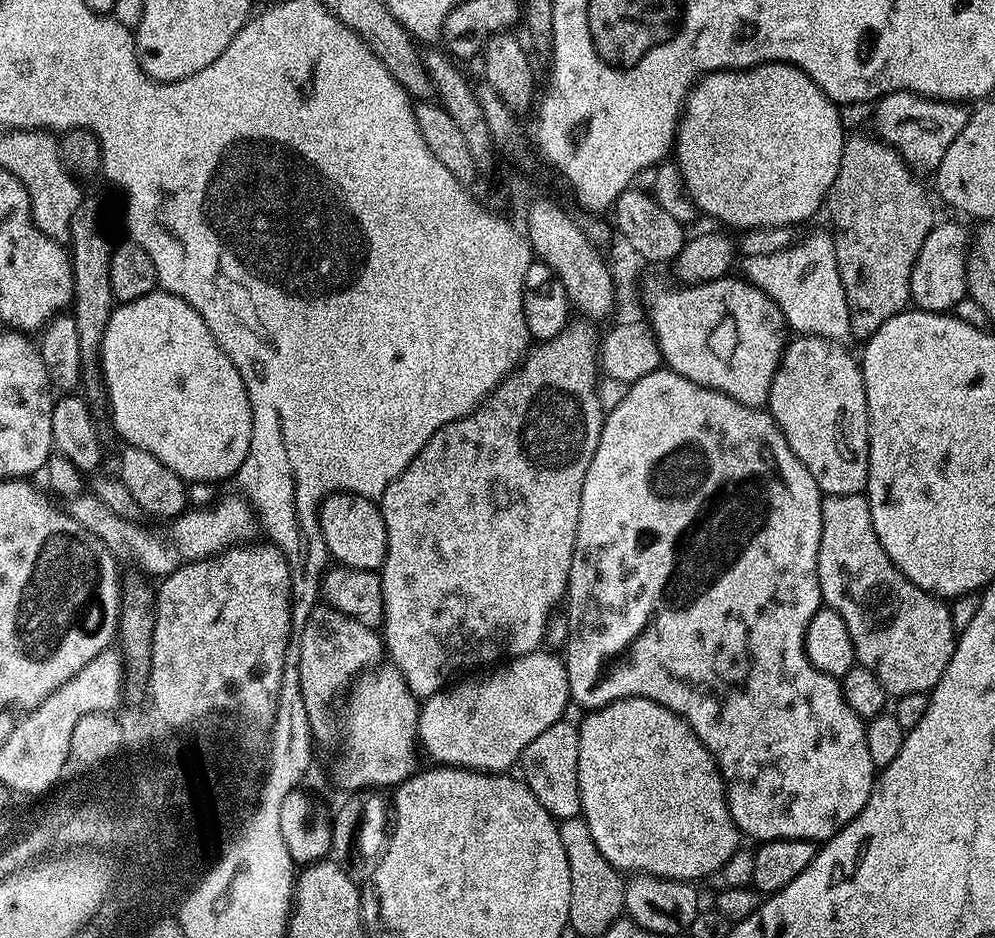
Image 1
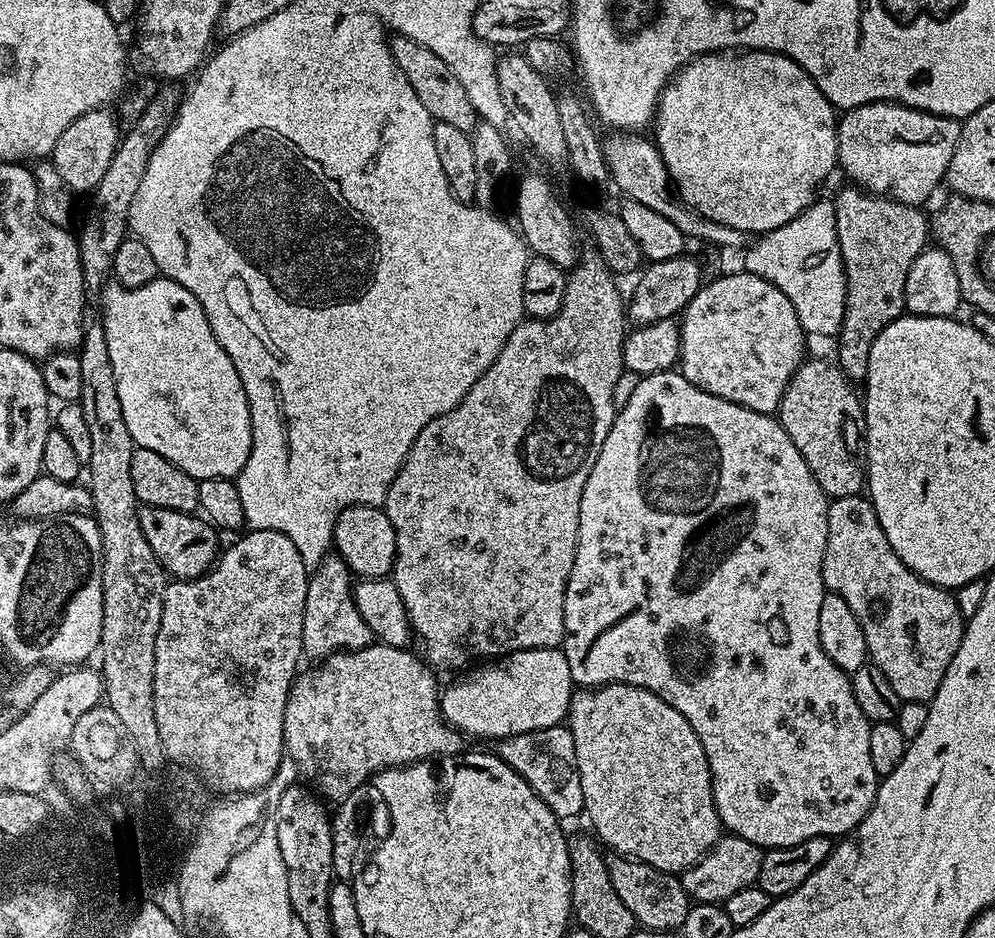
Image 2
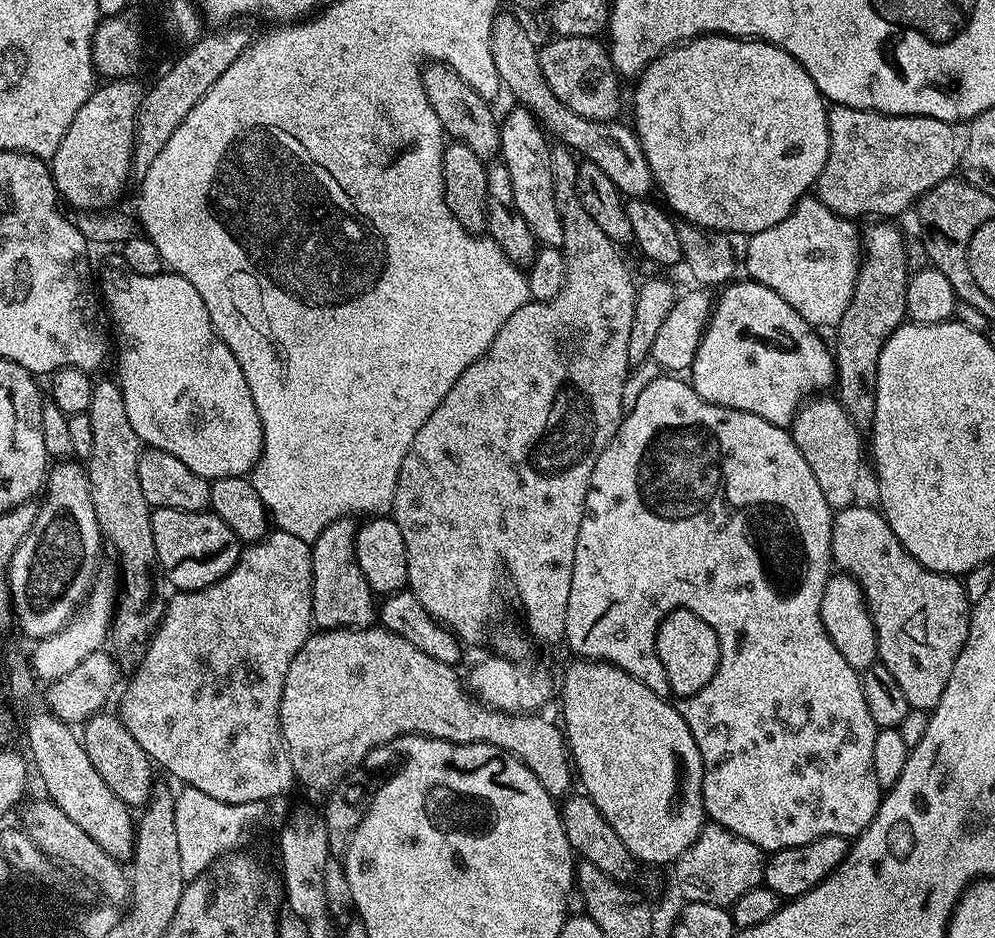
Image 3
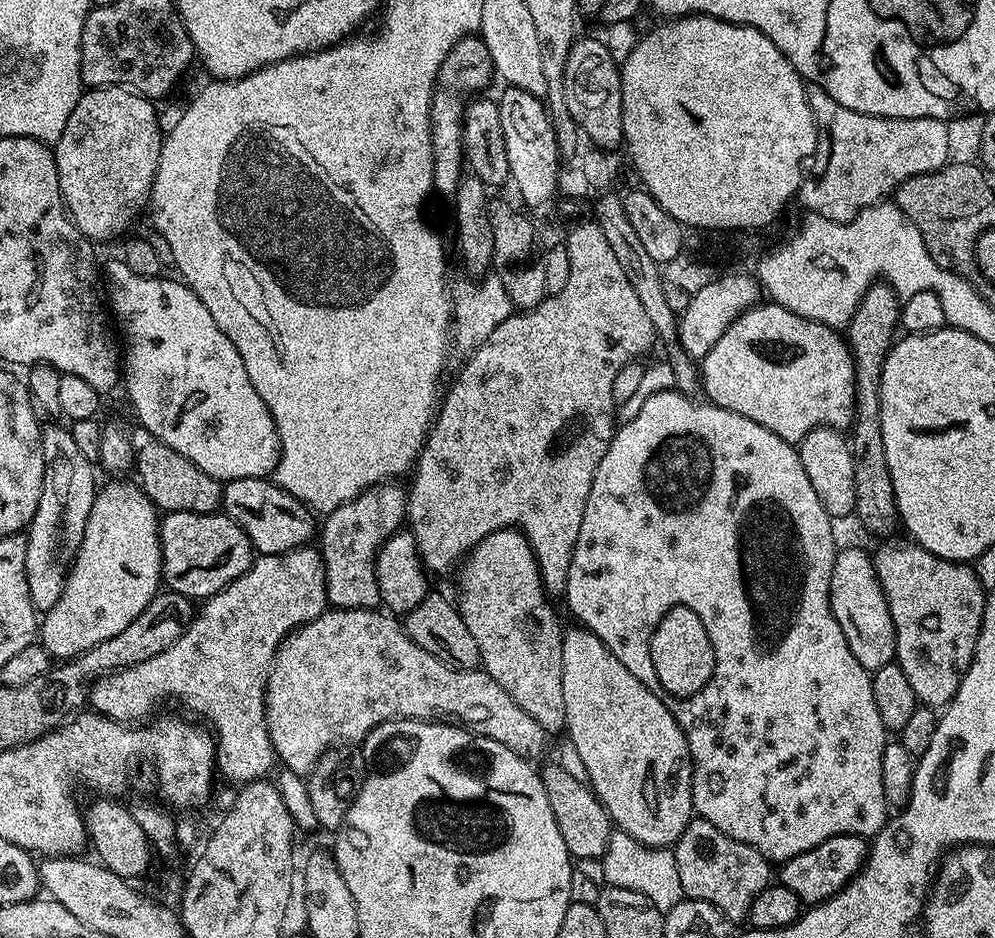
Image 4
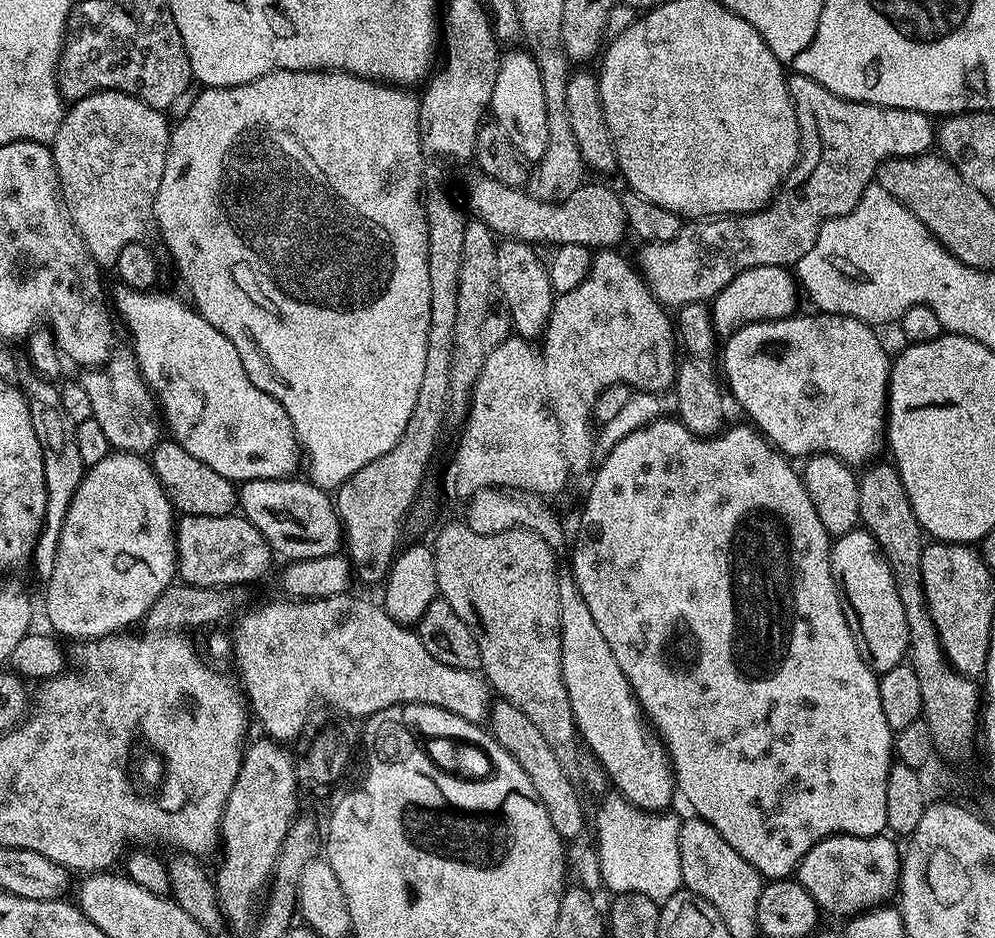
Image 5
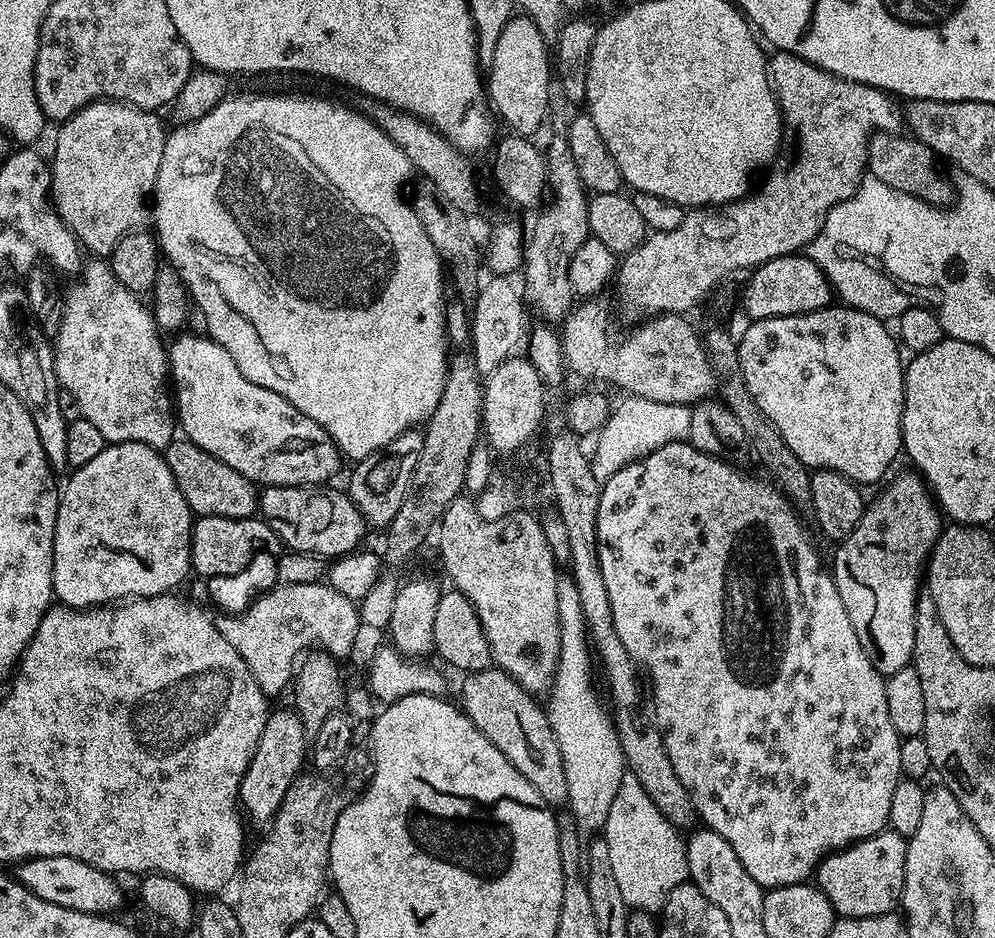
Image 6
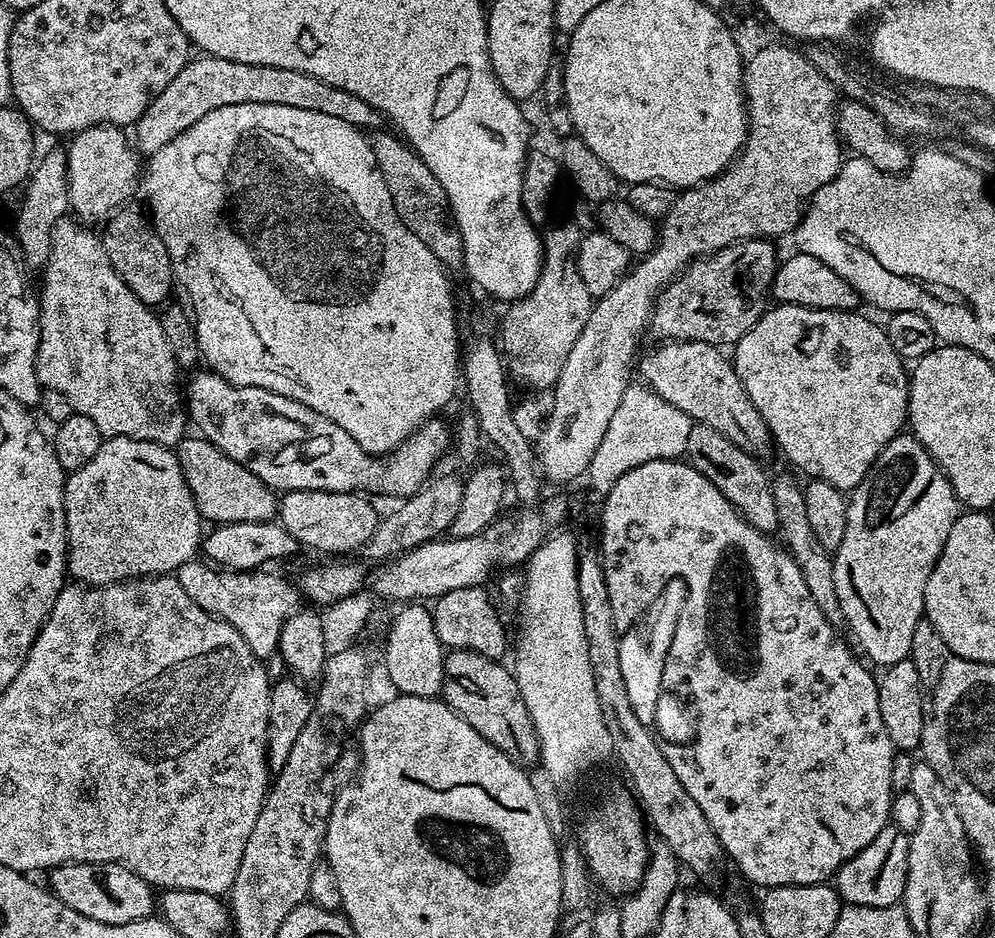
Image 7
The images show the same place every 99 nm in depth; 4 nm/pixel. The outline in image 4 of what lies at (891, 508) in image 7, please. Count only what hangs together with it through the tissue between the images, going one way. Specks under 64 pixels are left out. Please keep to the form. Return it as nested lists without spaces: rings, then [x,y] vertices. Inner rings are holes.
[[[841,547],[837,551],[828,597],[834,618],[838,626],[842,626],[842,634],[846,634],[846,642],[862,667],[875,670],[895,661],[894,622],[888,613],[888,603],[869,553],[864,553],[860,548]]]

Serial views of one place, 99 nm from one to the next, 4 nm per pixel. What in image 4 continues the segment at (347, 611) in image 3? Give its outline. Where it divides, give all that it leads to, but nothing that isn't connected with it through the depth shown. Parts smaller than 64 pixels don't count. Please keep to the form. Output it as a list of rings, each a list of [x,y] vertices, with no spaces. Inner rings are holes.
[[[385,482],[376,484],[373,488],[365,488],[362,494],[358,494],[350,502],[346,502],[342,506],[338,506],[338,510],[327,513],[323,517],[322,527],[318,532],[318,547],[320,549],[320,557],[324,560],[324,569],[326,570],[326,594],[328,602],[332,608],[376,608],[380,604],[380,591],[378,590],[378,578],[376,577],[376,555],[380,547],[388,541],[395,532],[401,531],[405,527],[406,517],[408,515],[408,494],[405,485],[400,482]]]

